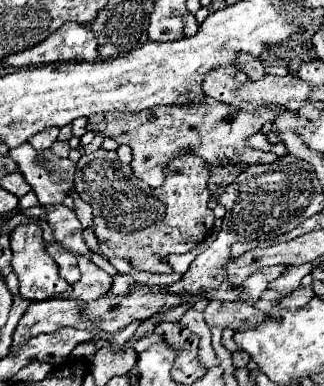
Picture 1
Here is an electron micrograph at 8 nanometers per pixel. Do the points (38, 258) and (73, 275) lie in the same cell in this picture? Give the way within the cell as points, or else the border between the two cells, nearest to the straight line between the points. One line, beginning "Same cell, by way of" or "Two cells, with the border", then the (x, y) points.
Two cells, with the border (45, 242), (46, 251), (58, 264), (60, 275), (73, 286)

